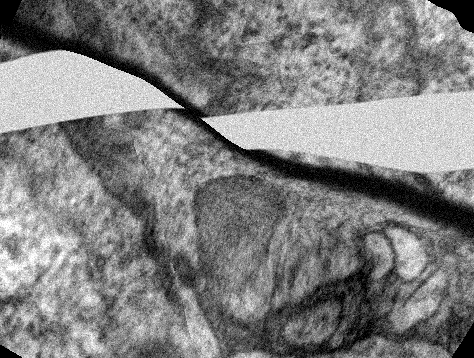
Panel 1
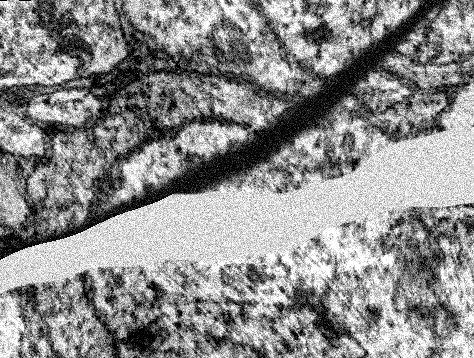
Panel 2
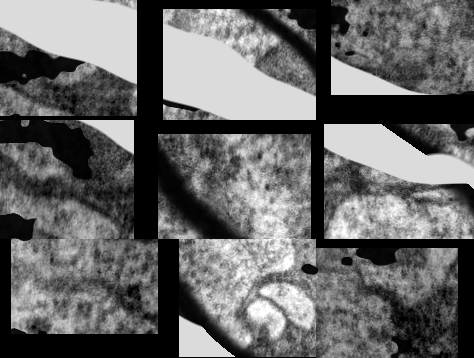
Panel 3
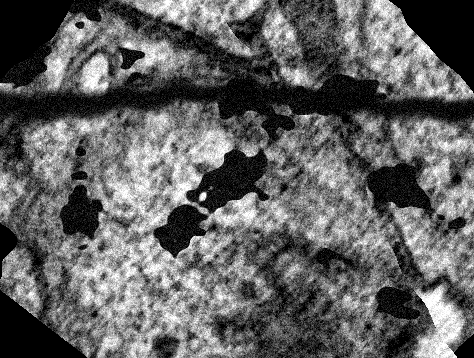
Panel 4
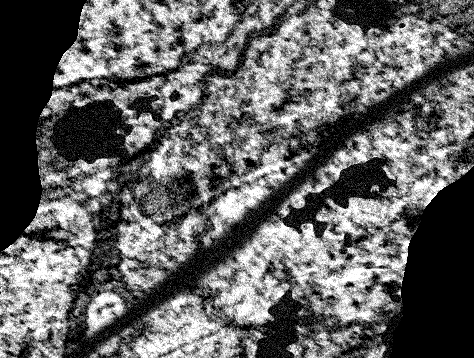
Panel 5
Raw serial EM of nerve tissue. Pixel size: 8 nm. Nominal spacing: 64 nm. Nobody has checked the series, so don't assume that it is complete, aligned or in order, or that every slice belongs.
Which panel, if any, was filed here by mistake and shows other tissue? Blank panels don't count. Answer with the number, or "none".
none

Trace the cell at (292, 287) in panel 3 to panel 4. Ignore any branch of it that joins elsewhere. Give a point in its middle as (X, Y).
(95, 78)

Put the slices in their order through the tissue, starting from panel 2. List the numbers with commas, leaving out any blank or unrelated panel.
2, 5, 4, 1, 3

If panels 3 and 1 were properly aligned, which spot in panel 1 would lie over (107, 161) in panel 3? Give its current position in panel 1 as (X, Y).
(232, 261)

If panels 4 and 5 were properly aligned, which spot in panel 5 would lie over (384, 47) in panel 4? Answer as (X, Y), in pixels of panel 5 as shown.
(83, 58)

